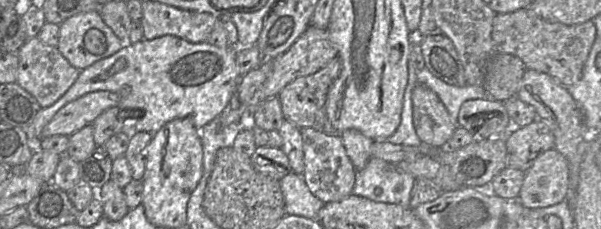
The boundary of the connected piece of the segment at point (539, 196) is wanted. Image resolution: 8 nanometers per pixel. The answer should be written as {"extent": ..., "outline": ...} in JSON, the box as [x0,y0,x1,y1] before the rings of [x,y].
{"extent":[518,148,569,208],"outline":[[[555,148],[540,153],[525,171],[518,201],[526,208],[548,207],[567,199],[569,168]]]}

